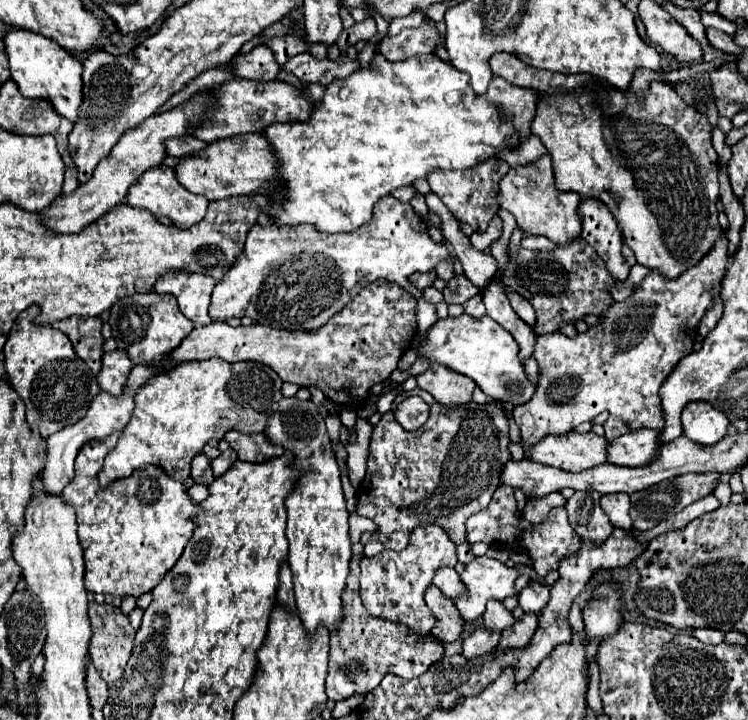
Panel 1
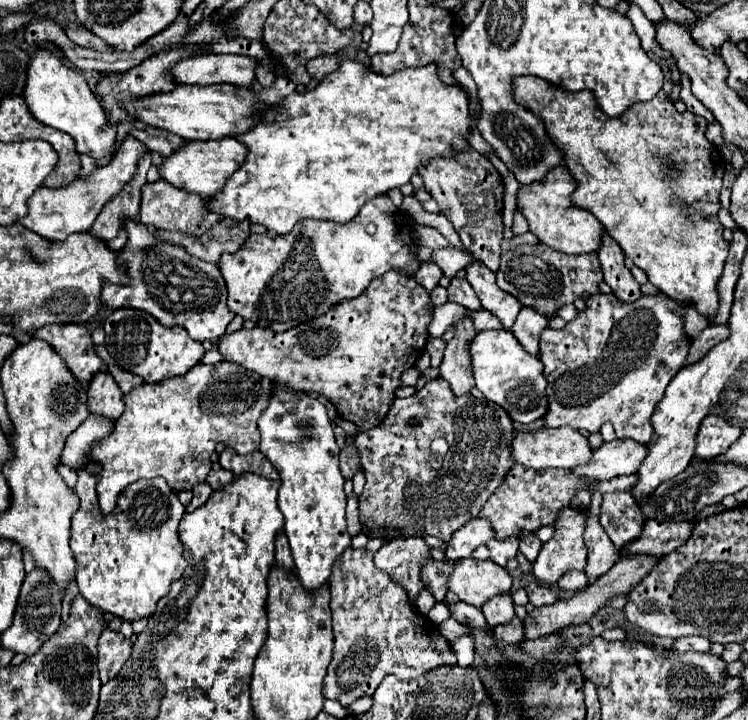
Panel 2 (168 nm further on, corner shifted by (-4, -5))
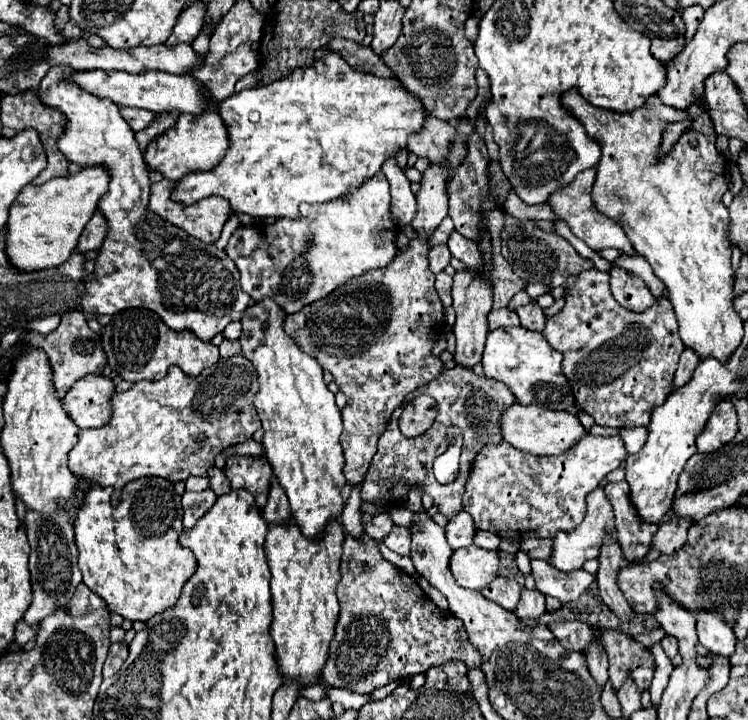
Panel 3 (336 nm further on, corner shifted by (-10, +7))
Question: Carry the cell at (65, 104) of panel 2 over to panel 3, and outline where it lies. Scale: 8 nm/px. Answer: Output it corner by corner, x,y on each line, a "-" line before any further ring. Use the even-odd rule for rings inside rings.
63,66
51,68
51,72
47,72
47,76
41,80
37,96
43,104
59,110
67,118
67,128
57,142
59,150
67,156
67,160
77,162
81,166
105,164
111,172
109,190
99,200
99,210
109,222
109,232
103,240
99,258
95,260
97,278
95,282
87,284
87,294
81,298
83,312
111,316
127,308
149,308
157,312
171,330
191,330
201,340
211,340
217,332
223,332
227,324
239,320
245,308
251,304
251,298
239,286
239,272
233,260
213,244
205,244
189,236
185,230
169,222
163,222
157,214
151,214
145,208
151,182
149,182
147,166
135,142
135,132
129,128
119,108
111,104
111,100
91,96
83,92
83,88
73,84
73,80
69,80
73,74
75,70
71,68
63,68

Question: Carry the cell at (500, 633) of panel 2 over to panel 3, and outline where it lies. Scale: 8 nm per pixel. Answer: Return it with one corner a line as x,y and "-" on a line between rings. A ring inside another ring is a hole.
523,588
521,592
521,602
519,606
515,608
515,616
523,622
529,622
529,620
537,620
541,614
545,612
545,596
539,594
537,590
527,590

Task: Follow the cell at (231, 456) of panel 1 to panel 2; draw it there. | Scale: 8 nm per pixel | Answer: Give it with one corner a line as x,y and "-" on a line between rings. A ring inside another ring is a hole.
211,470
209,476
207,476
207,484
209,484
213,490
223,488
223,486
229,484
231,480
233,480
233,474
231,474
231,472
225,472
225,470

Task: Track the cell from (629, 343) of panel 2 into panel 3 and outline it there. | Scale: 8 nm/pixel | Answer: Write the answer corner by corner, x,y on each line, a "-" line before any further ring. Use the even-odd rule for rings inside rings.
597,268
581,272
577,282
569,286
569,294
565,296
565,300
565,308
557,316
547,318
543,336
555,350
563,354
563,374
571,384
577,410
587,412
599,426
647,426
653,408
661,406
667,394
673,390
673,374
677,370
679,356
685,348
675,328
675,314
671,302
661,296
655,298
655,304
647,308
647,312
631,312
611,296
609,274
599,272

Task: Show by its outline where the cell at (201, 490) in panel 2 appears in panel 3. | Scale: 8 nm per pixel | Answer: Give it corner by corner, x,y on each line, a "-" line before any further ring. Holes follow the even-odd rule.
207,488
203,492
185,492
183,494
183,510
185,510
183,524
185,524
185,528
195,526
195,520
201,518
213,506
215,500
217,500
217,496
215,496
215,492
211,492
211,488

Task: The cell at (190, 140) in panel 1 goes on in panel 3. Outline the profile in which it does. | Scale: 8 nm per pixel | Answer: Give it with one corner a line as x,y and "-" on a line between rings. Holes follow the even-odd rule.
121,108
121,114
135,132
147,128
155,120
153,112
143,112
143,110
137,110
137,108

